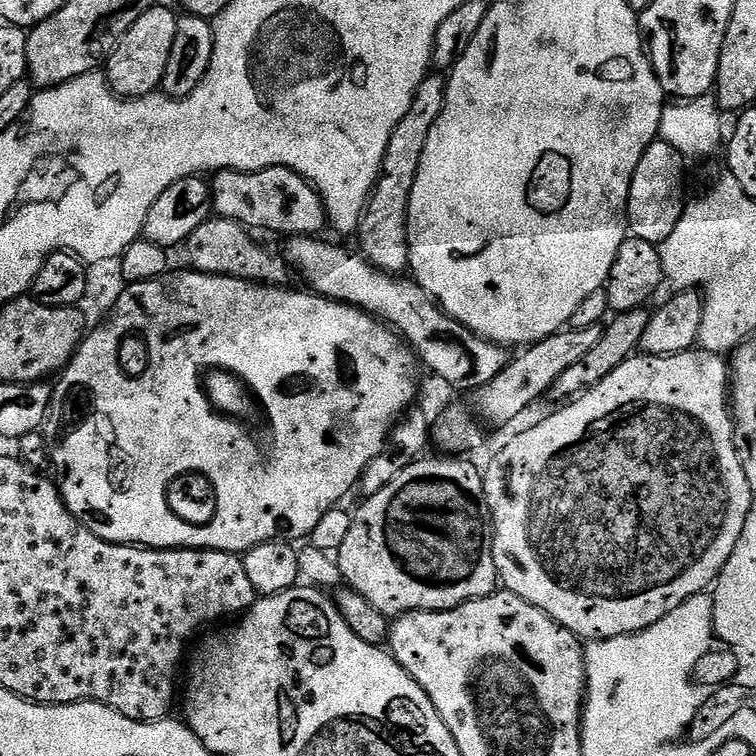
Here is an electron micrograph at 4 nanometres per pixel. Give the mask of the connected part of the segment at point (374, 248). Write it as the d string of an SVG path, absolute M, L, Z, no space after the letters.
M429 74L424 77L422 86L418 86L414 94L414 102L410 102L410 110L406 110L402 122L394 126L394 134L390 134L390 142L386 145L386 158L382 158L380 177L376 179L376 184L372 187L372 197L368 200L364 213L360 215L359 251L365 260L383 272L400 274L408 268L410 190L414 190L414 178L418 178L418 162L422 162L422 150L426 148L430 126L434 126L434 122L438 122L438 114L442 114L447 89L448 82L443 75Z

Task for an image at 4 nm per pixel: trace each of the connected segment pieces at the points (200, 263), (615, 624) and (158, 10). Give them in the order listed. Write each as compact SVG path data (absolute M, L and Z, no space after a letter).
M210 218L186 241L188 260L197 272L213 272L215 276L236 276L239 280L263 282L273 286L289 283L290 269L287 260L279 251L271 252L264 244L255 240L253 233L244 225L225 220Z
M703 350L673 356L633 354L626 362L622 362L622 366L618 366L618 370L614 370L614 374L602 378L598 386L557 408L560 409L553 416L518 433L489 462L488 472L486 468L483 473L496 574L499 583L507 591L530 602L530 606L538 606L538 610L579 636L581 641L632 636L662 622L662 618L678 610L682 602L711 589L720 577L720 571L726 566L730 554L734 554L734 546L738 546L742 526L746 526L746 518L754 507L754 490L750 482L746 482L746 470L742 470L742 462L738 458L732 437L730 364L723 355Z
M163 6L148 8L146 14L142 14L142 18L138 18L130 30L126 30L106 61L106 75L112 91L125 98L149 96L151 92L157 91L166 74L166 62L170 62L170 50L174 50L177 34L177 13Z

